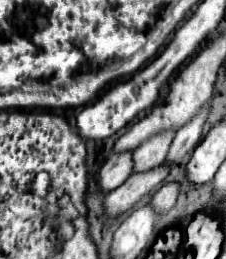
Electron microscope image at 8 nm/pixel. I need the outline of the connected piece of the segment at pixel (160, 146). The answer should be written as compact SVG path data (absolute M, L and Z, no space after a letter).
M164 131L164 133L154 135L146 143L142 143L132 153L132 163L134 163L132 173L142 173L142 171L150 171L150 169L158 167L164 161L172 139L174 139L174 131Z

